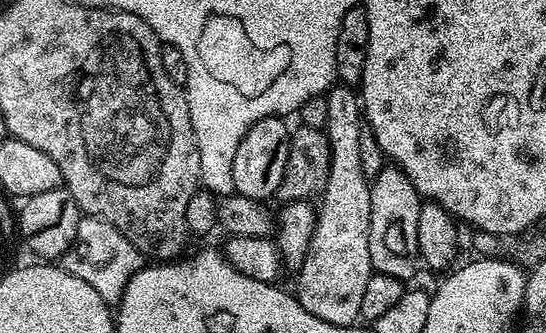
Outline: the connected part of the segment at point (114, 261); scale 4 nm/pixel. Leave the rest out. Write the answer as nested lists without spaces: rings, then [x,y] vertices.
[[[89,217],[82,218],[74,244],[60,260],[60,266],[72,273],[72,277],[88,281],[88,285],[92,285],[92,289],[96,289],[96,293],[100,293],[100,297],[104,297],[104,301],[111,305],[117,304],[128,281],[143,265],[144,256],[134,248],[132,241],[128,241],[128,237],[124,237],[124,233],[120,233],[120,229],[103,219]]]

